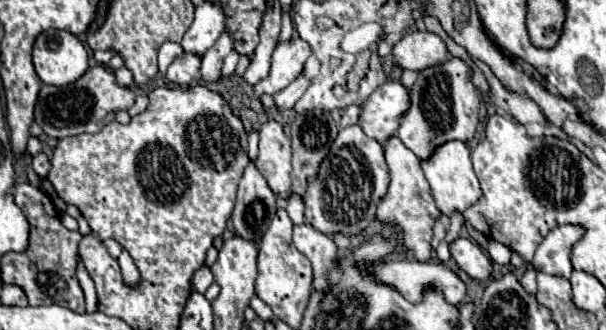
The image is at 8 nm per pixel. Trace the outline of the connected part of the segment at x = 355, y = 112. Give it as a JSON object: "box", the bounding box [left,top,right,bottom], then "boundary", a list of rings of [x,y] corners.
{"box":[340,105,362,127],"boundary":[[[350,105],[350,107],[346,107],[344,113],[342,113],[342,119],[340,119],[340,125],[346,127],[346,125],[358,123],[358,119],[360,119],[360,109],[362,109],[362,105]]]}

